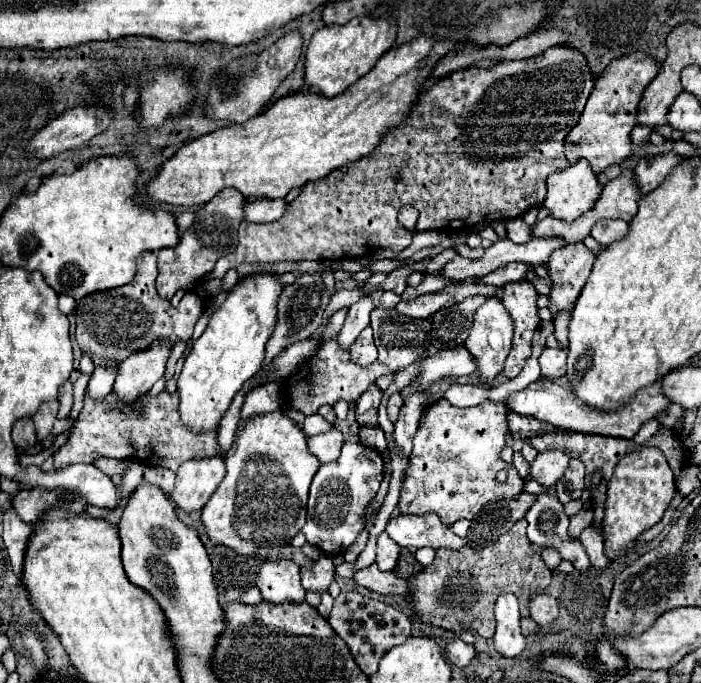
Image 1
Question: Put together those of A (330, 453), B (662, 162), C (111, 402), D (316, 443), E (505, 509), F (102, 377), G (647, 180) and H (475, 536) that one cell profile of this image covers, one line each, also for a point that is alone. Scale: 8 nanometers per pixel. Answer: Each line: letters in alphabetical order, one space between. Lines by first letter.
A D
B G
C
E H
F

